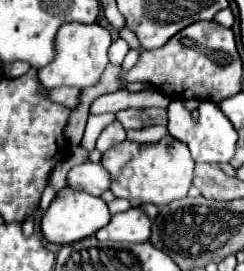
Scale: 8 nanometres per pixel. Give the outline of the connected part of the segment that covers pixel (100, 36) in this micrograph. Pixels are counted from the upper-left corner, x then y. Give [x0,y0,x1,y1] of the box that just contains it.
[39,23,111,89]

